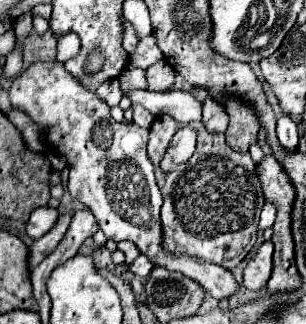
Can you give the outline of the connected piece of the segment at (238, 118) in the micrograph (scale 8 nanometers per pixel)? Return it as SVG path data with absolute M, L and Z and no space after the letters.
M215 97L215 99L225 103L229 115L229 127L225 131L229 147L233 147L235 151L247 151L249 145L257 141L257 133L259 133L257 117L241 99L235 97Z

